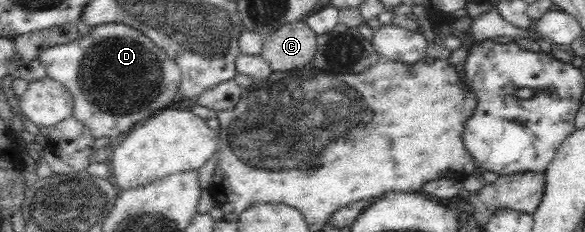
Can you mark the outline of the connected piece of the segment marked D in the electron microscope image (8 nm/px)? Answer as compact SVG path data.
M109 22L93 26L88 36L80 35L77 40L67 44L56 44L43 49L38 54L46 75L69 89L73 95L73 118L83 123L97 140L106 137L110 146L116 145L122 132L132 129L137 122L143 122L159 110L176 104L181 71L177 63L167 53L155 46L153 41L132 26L120 22Z

